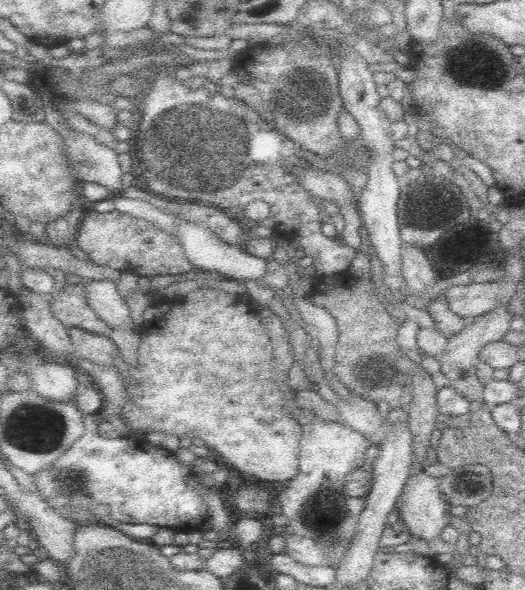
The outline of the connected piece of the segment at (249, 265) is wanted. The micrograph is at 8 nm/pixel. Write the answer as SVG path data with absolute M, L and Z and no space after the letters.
M182 221L178 224L177 230L173 235L180 241L180 246L194 269L218 272L222 277L228 277L229 280L237 280L238 282L244 282L248 279L261 282L262 279L265 279L265 275L268 273L266 259L248 253L243 247L225 243L204 222Z

